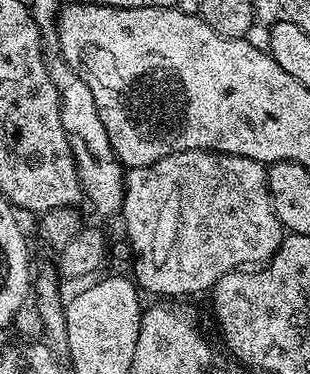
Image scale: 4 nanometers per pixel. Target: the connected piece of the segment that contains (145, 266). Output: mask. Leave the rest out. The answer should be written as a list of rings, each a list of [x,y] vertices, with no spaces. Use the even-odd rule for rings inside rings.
[[[209,149],[180,151],[151,165],[129,170],[125,174],[126,194],[120,221],[126,224],[126,237],[138,256],[137,284],[146,293],[186,299],[189,293],[213,290],[214,284],[234,269],[258,267],[269,261],[280,247],[284,230],[272,207],[266,170],[263,162],[212,153]]]

